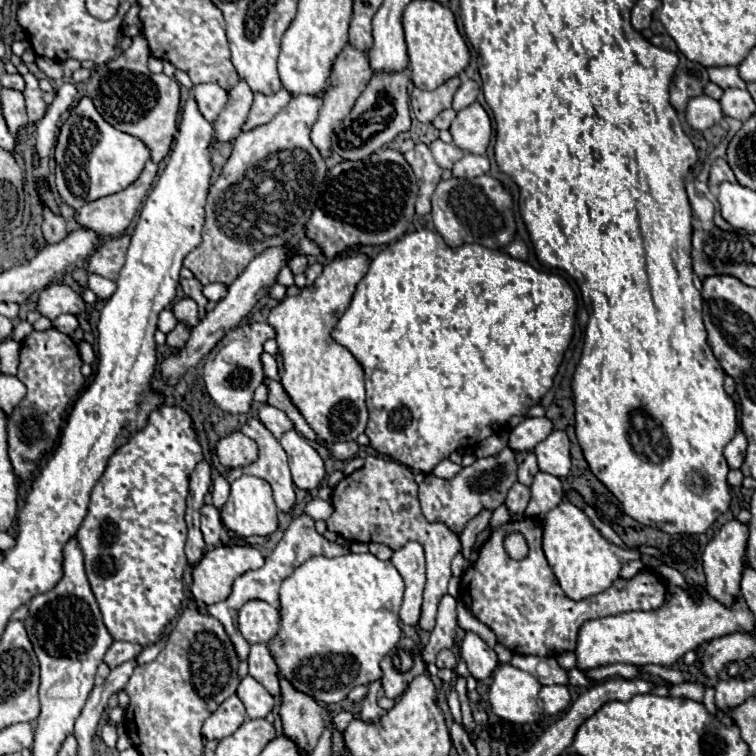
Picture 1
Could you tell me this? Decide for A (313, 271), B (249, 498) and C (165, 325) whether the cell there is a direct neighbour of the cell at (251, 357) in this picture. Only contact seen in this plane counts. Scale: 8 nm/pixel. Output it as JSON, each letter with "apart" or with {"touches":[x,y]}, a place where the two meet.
{"A":"apart","B":"apart","C":"apart"}

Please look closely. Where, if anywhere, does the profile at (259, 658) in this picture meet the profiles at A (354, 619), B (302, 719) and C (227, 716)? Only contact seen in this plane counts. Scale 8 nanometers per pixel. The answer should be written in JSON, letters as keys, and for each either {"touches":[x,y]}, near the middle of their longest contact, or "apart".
{"A":{"touches":[273,659]},"B":{"touches":[279,686]},"C":"apart"}

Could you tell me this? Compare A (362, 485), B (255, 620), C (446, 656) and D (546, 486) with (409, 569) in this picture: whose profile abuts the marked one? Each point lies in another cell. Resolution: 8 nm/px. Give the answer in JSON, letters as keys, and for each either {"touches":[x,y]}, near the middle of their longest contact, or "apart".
{"A":{"touches":[424,570]},"B":"apart","C":"apart","D":"apart"}

